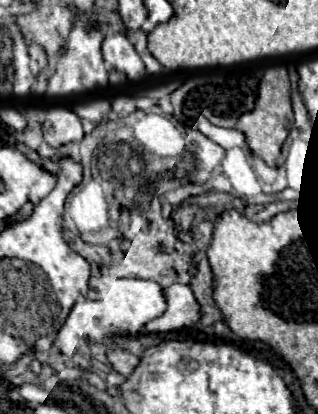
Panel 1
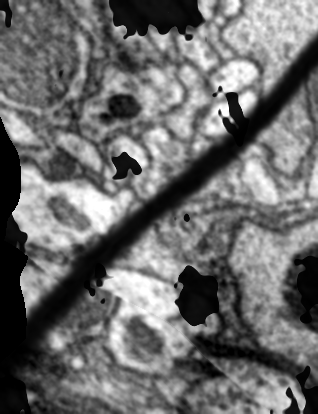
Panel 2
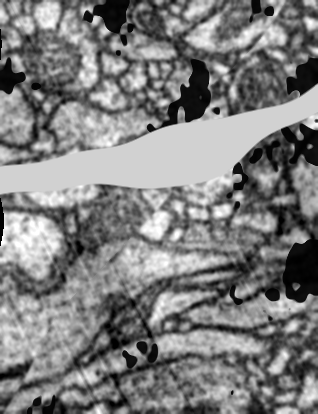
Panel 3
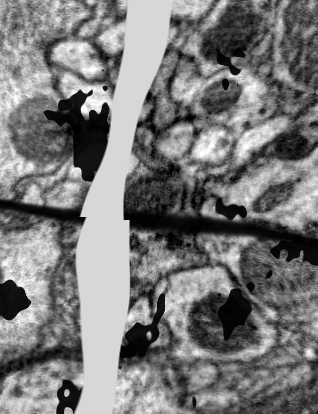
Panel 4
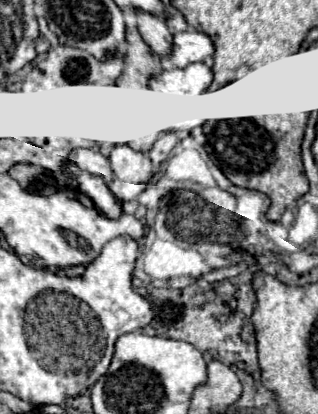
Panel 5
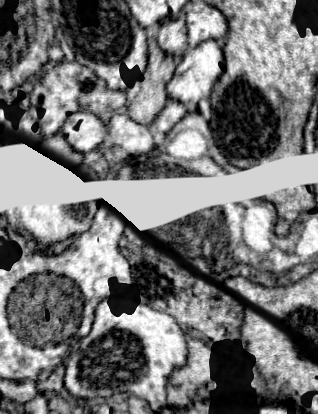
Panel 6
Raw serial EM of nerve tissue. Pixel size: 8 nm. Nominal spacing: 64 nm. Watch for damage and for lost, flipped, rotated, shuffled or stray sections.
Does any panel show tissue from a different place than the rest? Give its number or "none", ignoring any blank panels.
3

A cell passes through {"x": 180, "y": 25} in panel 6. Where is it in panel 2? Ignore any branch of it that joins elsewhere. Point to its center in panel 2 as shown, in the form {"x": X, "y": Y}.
{"x": 190, "y": 46}

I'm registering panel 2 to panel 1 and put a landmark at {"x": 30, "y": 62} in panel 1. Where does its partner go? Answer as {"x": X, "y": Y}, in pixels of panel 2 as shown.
{"x": 90, "y": 37}

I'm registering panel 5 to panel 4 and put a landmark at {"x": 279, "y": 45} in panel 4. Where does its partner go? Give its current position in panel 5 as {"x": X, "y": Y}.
{"x": 31, "y": 24}

